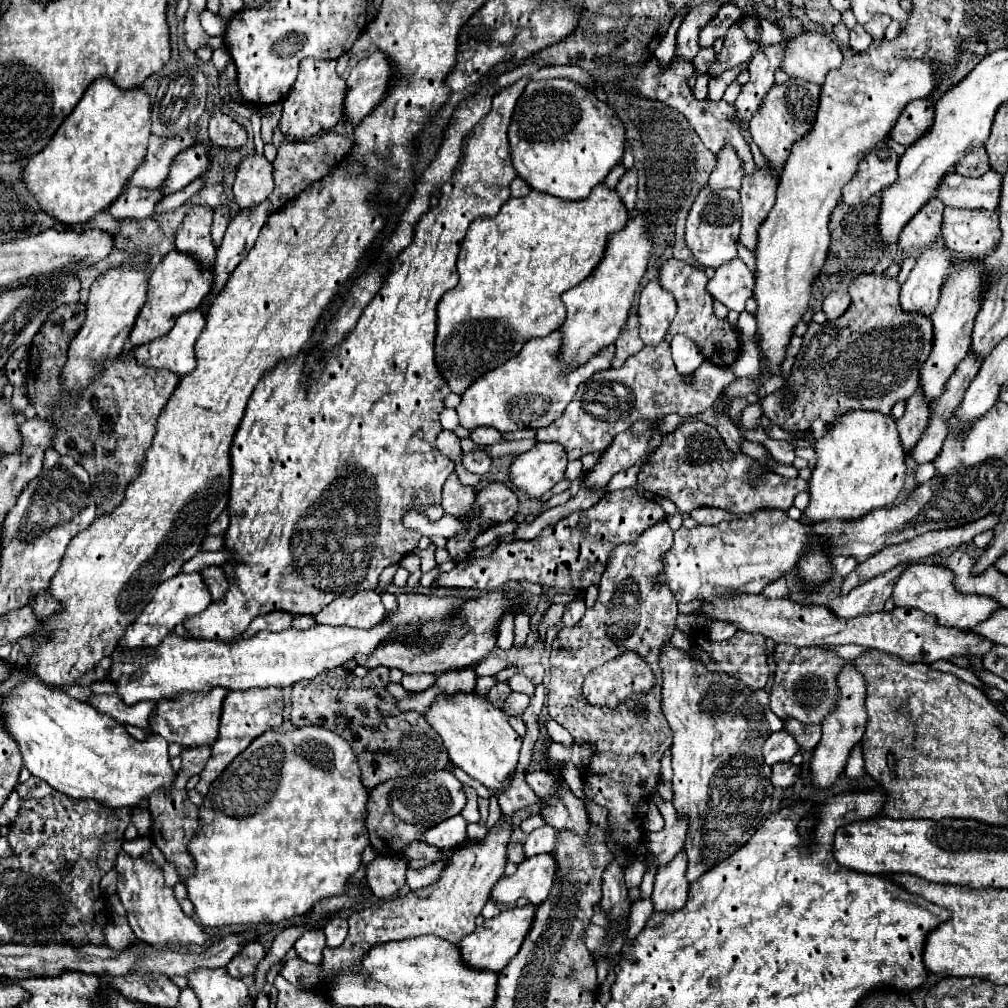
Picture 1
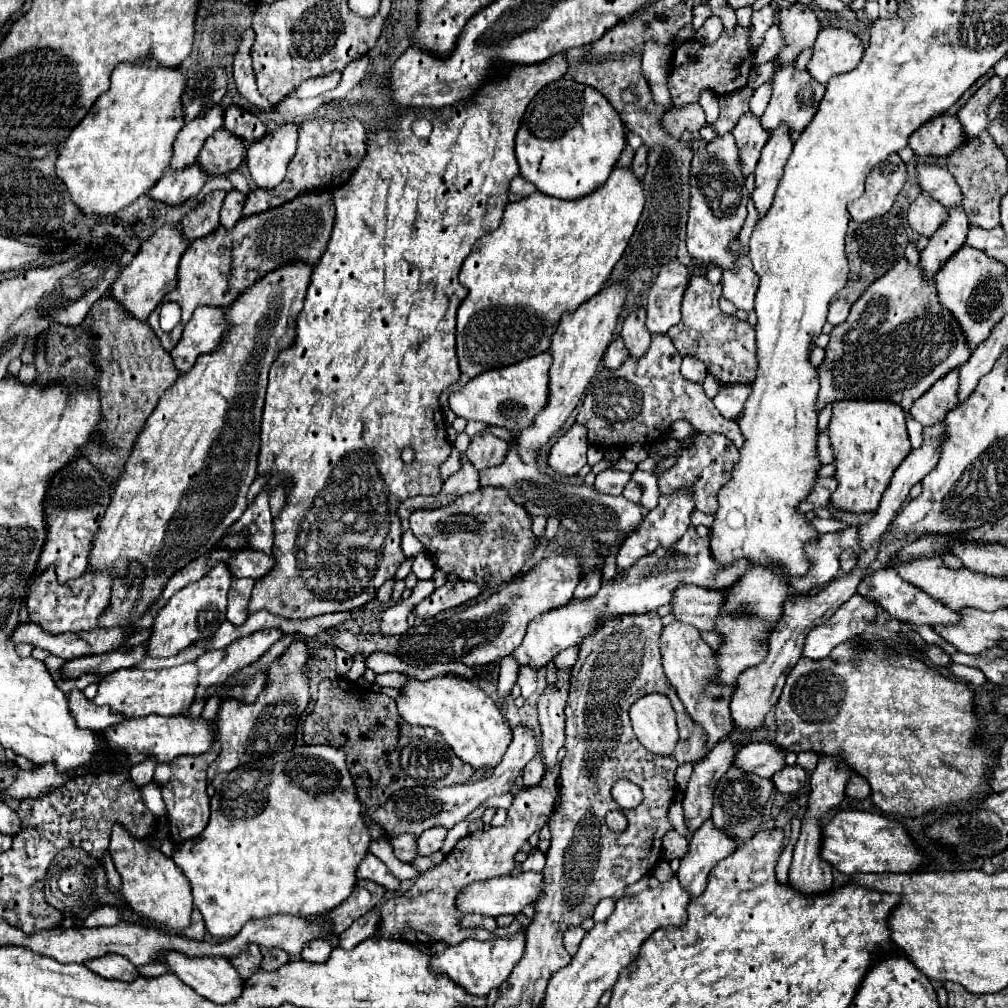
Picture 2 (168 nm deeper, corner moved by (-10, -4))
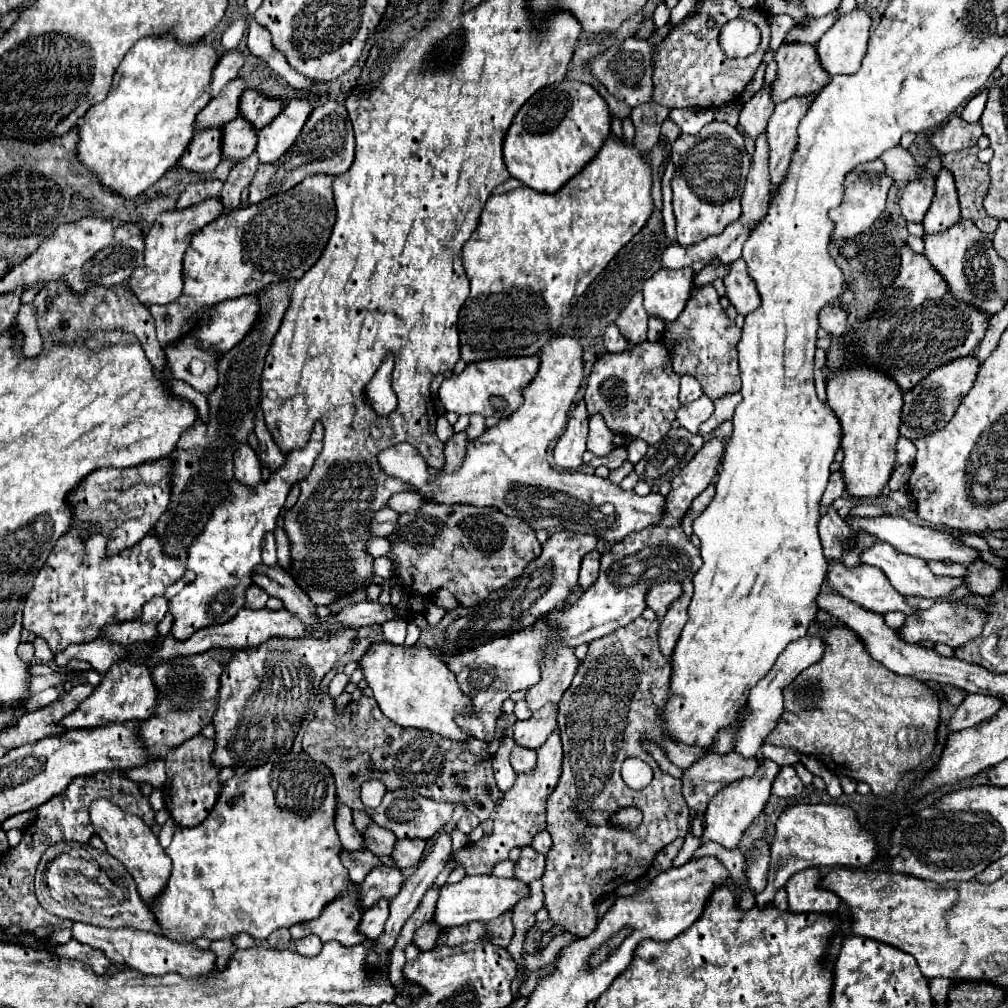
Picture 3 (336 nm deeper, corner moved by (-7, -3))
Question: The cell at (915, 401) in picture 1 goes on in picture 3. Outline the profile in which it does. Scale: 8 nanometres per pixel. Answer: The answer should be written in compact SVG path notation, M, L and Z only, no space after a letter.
M972 357L954 359L952 363L938 367L928 377L924 377L912 391L904 393L904 409L902 409L902 427L900 435L908 439L920 439L924 435L930 435L938 429L942 429L954 415L956 407L960 405L960 399L966 395L966 391L972 387L980 363Z

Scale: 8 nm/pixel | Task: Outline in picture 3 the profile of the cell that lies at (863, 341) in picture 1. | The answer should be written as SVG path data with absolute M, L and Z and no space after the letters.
M904 245L900 271L892 281L892 285L886 287L874 313L870 313L870 317L862 323L862 327L858 329L850 327L844 335L830 335L832 343L826 357L826 377L832 375L834 371L842 371L854 365L868 365L884 373L886 377L890 377L906 393L914 389L936 367L972 355L974 349L980 345L980 339L984 339L986 327L988 327L988 315L984 315L982 311L972 311L962 303L956 303L952 295L948 295L948 287L944 285L944 279L940 279L940 275L934 271L928 259Z

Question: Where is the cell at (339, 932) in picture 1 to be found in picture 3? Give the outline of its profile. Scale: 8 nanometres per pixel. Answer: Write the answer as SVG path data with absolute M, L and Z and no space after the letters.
M380 899L368 911L364 911L360 925L358 925L360 935L364 935L368 939L376 939L378 935L384 933L386 919L388 919L388 899Z

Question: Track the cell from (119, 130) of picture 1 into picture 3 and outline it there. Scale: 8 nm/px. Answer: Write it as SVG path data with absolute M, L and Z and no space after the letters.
M170 35L140 39L118 65L108 97L90 107L78 123L80 165L124 199L134 199L154 185L178 163L194 137L194 119L210 101L208 79L216 59L216 51L202 43L182 47Z

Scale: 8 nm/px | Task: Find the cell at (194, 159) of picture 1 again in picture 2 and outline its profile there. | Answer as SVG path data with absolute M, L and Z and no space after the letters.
M225 128L217 130L213 136L205 140L205 146L201 154L197 156L197 162L213 176L221 176L227 172L233 172L241 166L245 158L247 146L239 136L227 132Z

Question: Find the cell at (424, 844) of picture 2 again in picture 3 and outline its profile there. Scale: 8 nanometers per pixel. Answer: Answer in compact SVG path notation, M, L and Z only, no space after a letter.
M402 839L396 843L392 859L400 869L416 867L422 859L424 847L426 847L426 839Z

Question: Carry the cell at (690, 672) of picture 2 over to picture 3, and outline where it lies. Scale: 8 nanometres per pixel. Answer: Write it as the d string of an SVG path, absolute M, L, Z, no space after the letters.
M682 581L684 595L676 599L676 603L670 605L668 613L660 621L658 629L658 641L660 641L660 651L662 655L672 661L672 653L676 649L676 641L680 639L680 633L688 621L688 605L692 597L692 581Z

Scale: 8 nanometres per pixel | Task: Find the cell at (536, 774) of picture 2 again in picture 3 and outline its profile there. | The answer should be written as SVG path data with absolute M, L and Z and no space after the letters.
M514 747L512 755L510 755L510 763L512 763L512 769L516 771L516 775L530 773L536 767L536 751L528 751L524 747Z

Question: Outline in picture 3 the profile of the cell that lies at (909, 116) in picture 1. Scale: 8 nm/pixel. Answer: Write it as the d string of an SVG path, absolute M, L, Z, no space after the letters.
M952 117L948 123L938 127L934 133L926 137L928 145L934 147L938 153L952 153L952 151L962 151L978 143L982 135L980 123L964 123L960 117Z

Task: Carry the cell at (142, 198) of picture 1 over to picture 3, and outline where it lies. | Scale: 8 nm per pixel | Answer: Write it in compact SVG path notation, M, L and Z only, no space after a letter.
M208 129L194 133L190 145L176 163L176 169L212 173L220 161L220 129Z

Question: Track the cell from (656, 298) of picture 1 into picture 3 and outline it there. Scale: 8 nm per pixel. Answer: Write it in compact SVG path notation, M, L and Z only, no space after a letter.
M660 269L644 283L644 307L650 317L658 317L666 323L676 321L684 311L692 293L694 271L684 269Z

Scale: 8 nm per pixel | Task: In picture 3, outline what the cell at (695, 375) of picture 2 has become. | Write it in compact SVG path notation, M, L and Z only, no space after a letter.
M682 375L682 379L680 379L680 403L688 405L688 403L696 401L700 395L702 395L702 387L700 387L698 379L692 375Z

